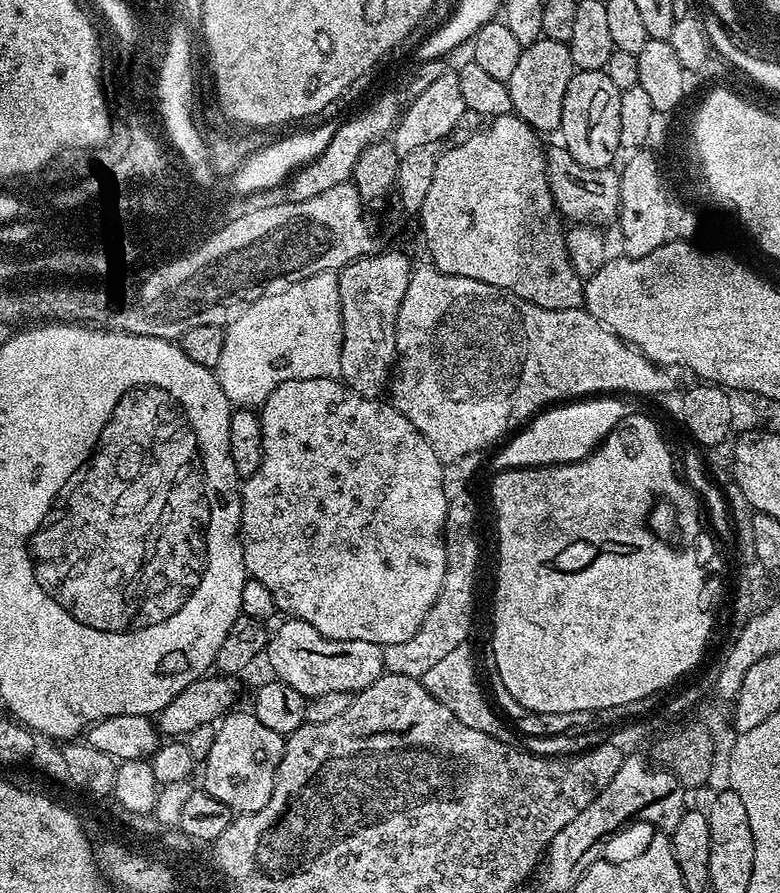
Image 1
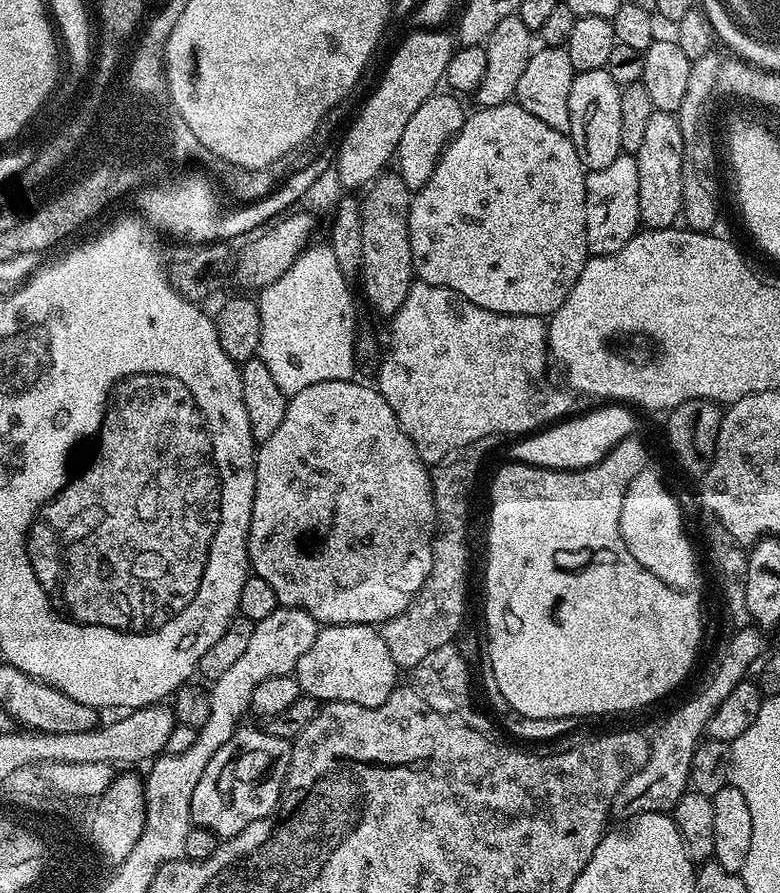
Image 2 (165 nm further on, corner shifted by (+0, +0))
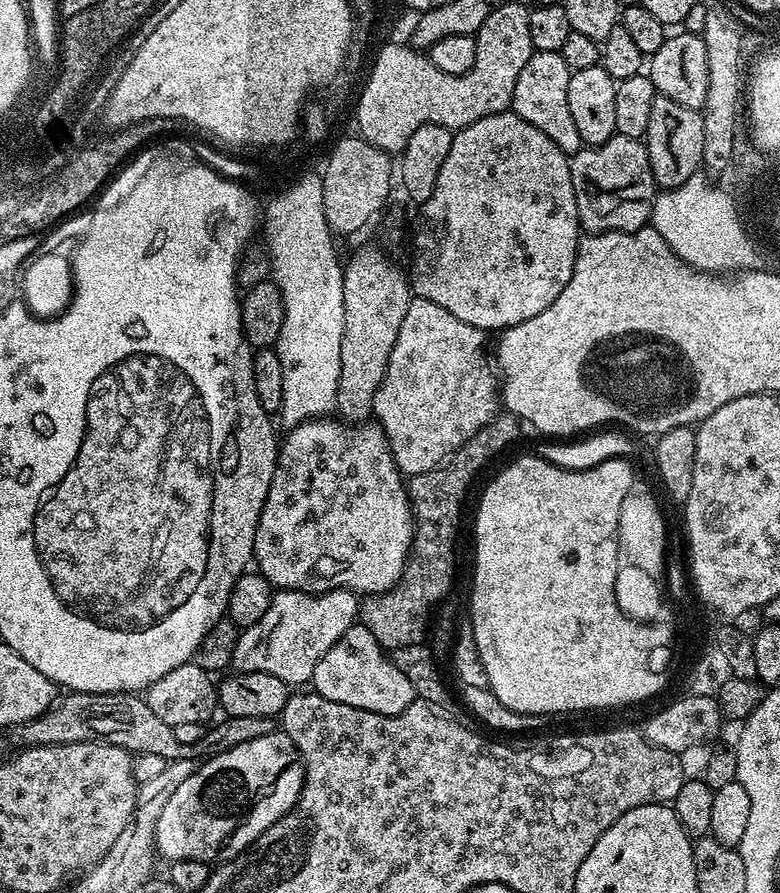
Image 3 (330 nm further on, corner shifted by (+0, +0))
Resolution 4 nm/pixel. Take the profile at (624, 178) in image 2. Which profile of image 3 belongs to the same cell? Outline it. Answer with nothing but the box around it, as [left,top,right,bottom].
[568,135,658,233]

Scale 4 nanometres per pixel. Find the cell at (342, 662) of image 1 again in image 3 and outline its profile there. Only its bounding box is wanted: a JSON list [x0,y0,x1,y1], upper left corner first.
[310,622,417,716]

